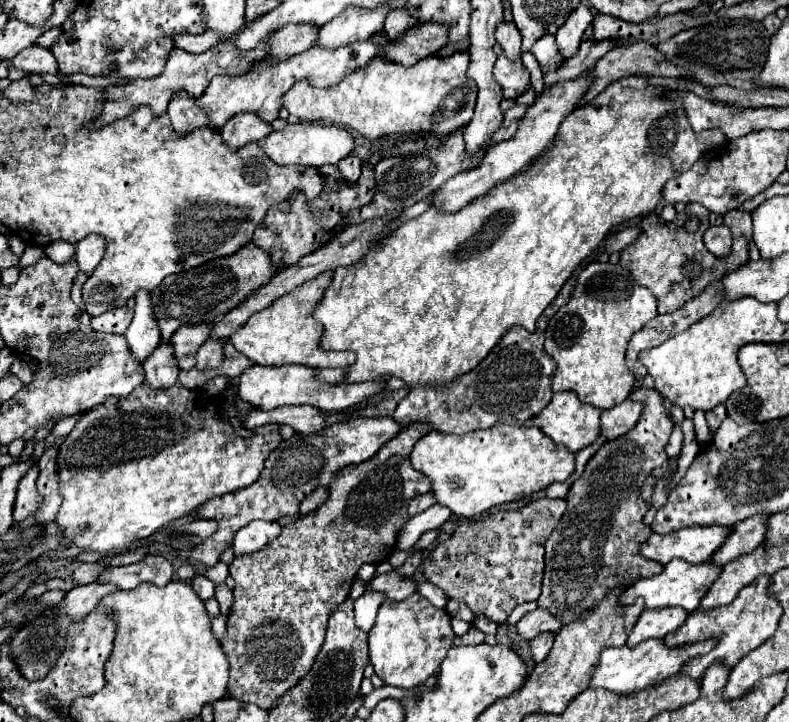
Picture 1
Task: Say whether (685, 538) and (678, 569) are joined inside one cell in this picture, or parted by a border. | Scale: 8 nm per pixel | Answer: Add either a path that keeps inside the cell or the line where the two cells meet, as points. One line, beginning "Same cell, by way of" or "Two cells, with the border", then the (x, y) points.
Two cells, with the border (664, 567), (667, 564), (669, 564), (669, 562), (672, 562), (674, 559), (685, 560), (685, 562), (689, 562), (689, 564), (702, 564), (709, 561)

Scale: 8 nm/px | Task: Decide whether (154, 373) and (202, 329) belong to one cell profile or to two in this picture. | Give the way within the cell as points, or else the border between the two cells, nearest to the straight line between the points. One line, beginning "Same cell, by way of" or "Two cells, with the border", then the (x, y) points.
Two cells, with the border (170, 343), (171, 348), (173, 349), (175, 360), (177, 361), (177, 366), (179, 367), (180, 371)

